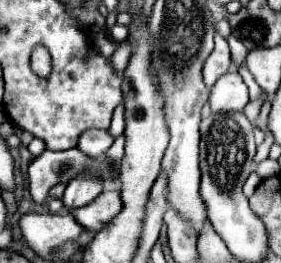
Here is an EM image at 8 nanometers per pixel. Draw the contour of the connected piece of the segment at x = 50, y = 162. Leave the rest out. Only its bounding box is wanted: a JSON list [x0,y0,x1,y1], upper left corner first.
[27,148,111,206]

